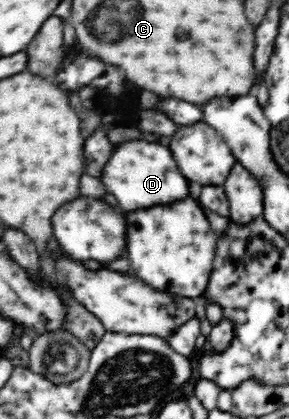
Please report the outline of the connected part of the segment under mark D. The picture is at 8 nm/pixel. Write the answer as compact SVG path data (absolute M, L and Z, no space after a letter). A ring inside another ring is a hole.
M143 139L116 145L102 173L102 183L118 199L118 207L126 213L174 203L190 195L188 181L178 171L172 151Z

